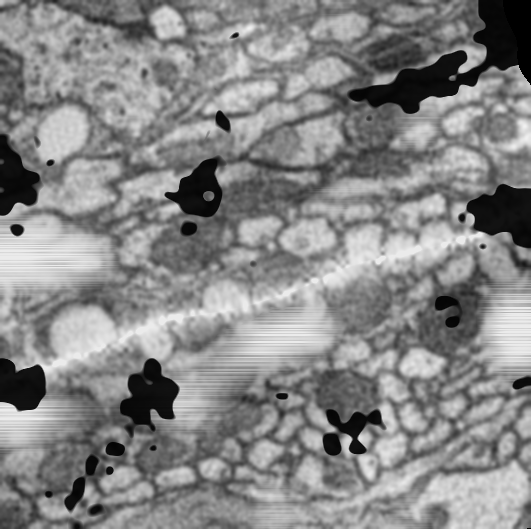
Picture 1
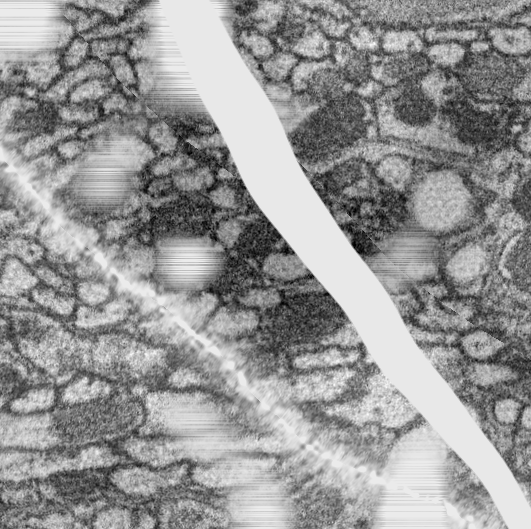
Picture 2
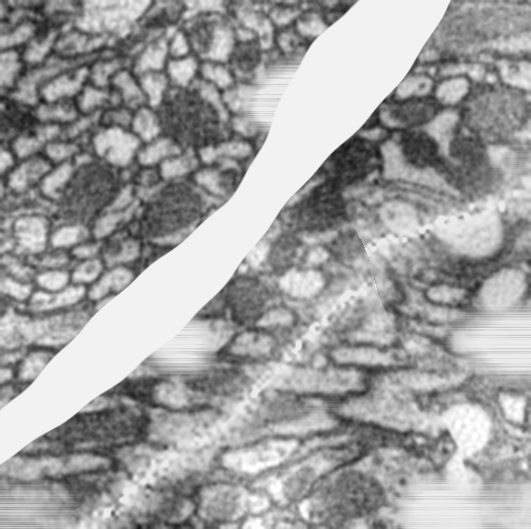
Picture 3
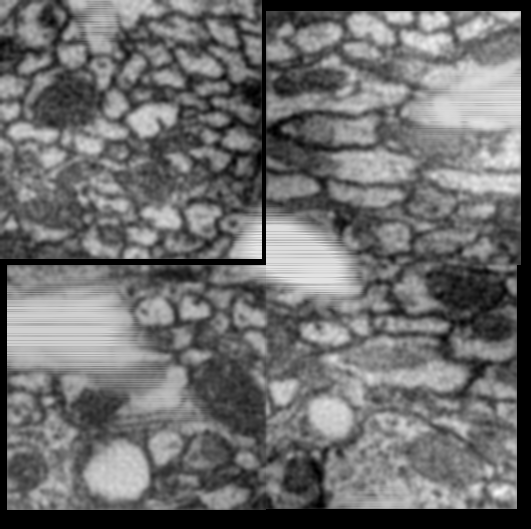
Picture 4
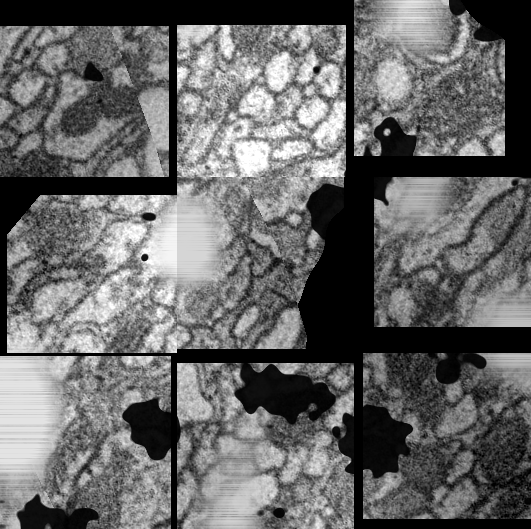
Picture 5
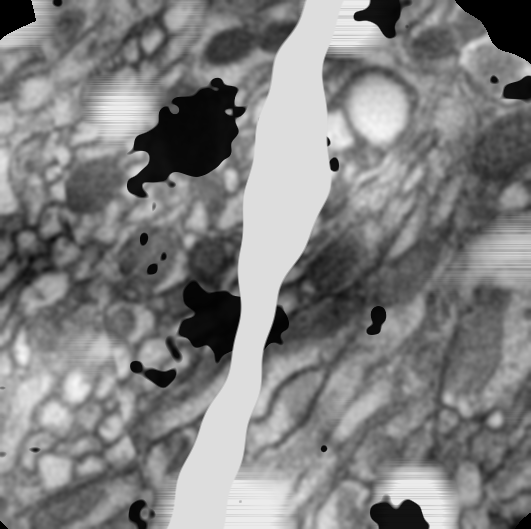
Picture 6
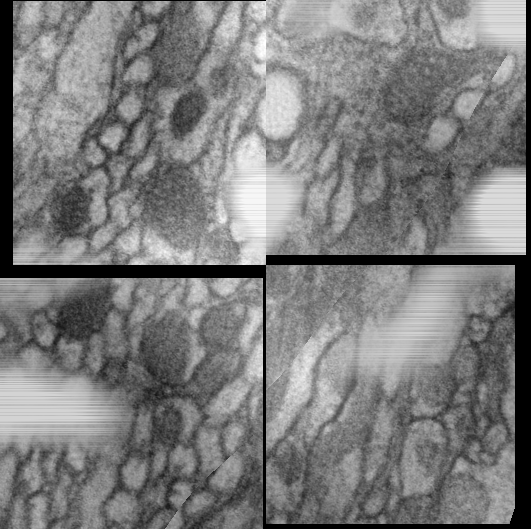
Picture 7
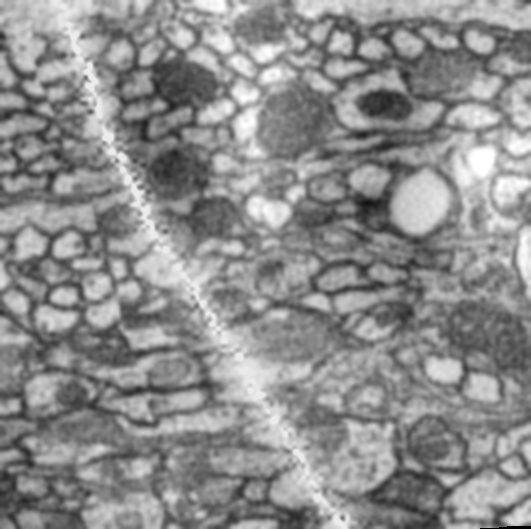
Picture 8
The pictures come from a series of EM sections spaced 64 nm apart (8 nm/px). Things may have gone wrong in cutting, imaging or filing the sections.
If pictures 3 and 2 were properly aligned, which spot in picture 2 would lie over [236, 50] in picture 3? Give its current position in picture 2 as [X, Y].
[274, 20]

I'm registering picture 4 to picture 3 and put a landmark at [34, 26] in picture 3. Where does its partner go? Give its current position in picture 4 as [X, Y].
[219, 8]

